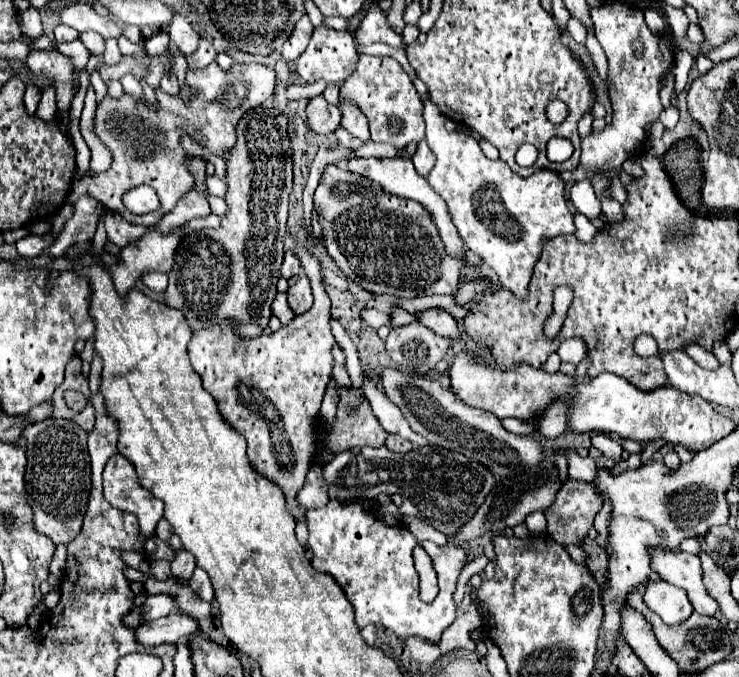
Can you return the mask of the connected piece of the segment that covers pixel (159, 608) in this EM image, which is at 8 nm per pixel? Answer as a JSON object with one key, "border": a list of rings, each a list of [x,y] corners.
{"border":[[[154,594],[154,596],[148,596],[146,602],[142,604],[140,616],[144,622],[152,622],[162,616],[168,616],[170,610],[174,610],[172,598],[168,594]]]}

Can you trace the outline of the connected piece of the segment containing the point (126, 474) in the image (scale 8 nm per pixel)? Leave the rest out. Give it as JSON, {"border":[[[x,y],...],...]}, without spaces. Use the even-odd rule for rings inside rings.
{"border":[[[114,454],[104,466],[104,498],[114,508],[132,512],[138,518],[144,538],[156,534],[156,522],[162,518],[164,504],[140,486],[134,466],[122,454]]]}

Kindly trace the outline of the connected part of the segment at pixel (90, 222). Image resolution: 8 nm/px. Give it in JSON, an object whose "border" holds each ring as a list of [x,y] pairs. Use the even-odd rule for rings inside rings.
{"border":[[[82,196],[74,204],[72,218],[66,220],[62,232],[44,250],[44,254],[58,258],[58,256],[62,256],[66,252],[66,248],[70,248],[74,244],[88,242],[94,236],[94,232],[96,232],[96,224],[98,224],[98,218],[100,218],[102,212],[104,212],[104,206],[102,204],[98,204],[90,196]]]}

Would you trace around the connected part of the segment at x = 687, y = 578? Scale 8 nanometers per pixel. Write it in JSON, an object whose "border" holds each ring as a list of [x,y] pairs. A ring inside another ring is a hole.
{"border":[[[652,548],[652,568],[658,572],[662,580],[674,584],[688,592],[688,598],[696,612],[714,616],[718,612],[718,602],[708,594],[702,582],[702,566],[696,554],[688,552],[672,552],[668,548]]]}

